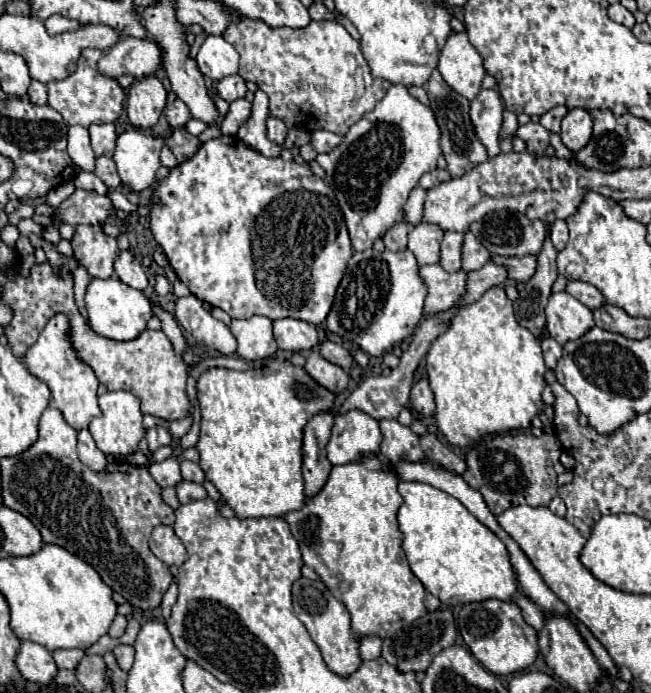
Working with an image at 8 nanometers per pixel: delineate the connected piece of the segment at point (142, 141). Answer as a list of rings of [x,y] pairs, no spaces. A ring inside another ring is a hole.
[[[124,131],[116,139],[114,161],[122,185],[130,191],[142,193],[156,183],[156,171],[160,169],[162,139],[148,137],[142,131]]]

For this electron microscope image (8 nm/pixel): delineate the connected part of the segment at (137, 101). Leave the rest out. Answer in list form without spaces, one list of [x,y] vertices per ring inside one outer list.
[[[158,77],[136,79],[126,97],[126,113],[134,127],[150,129],[158,123],[166,105],[166,89]]]

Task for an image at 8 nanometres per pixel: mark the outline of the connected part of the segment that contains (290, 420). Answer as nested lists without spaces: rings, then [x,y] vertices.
[[[268,359],[260,369],[252,367],[246,371],[232,371],[232,369],[210,369],[198,377],[198,401],[200,401],[200,411],[202,411],[202,423],[200,423],[200,441],[196,445],[200,453],[200,467],[210,479],[218,493],[226,499],[226,503],[234,509],[238,519],[248,519],[248,517],[284,517],[290,511],[298,511],[304,507],[304,479],[302,479],[302,437],[304,437],[304,427],[306,423],[318,415],[318,413],[332,413],[334,403],[336,403],[336,393],[324,389],[318,385],[304,367],[292,365],[288,359]]]

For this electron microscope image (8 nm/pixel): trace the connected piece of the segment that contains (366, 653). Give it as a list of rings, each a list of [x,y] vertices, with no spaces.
[[[364,635],[360,641],[360,656],[363,661],[377,659],[381,656],[382,639],[378,635]]]

